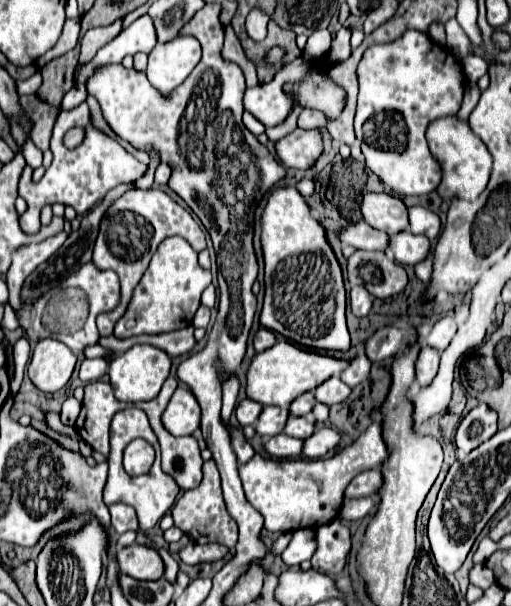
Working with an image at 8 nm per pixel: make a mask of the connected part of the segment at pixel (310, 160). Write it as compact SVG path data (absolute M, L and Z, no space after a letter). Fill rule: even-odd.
M295 128L293 132L275 142L275 152L283 166L295 170L309 170L323 154L323 136L319 128L317 130Z

